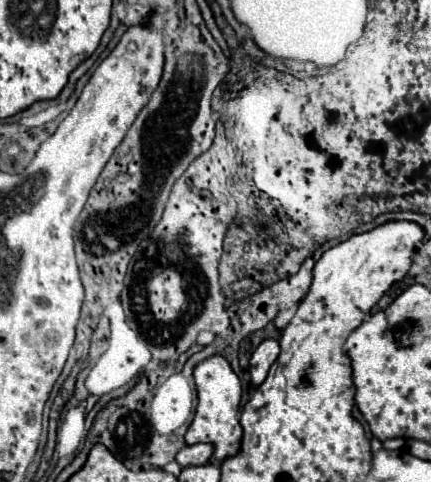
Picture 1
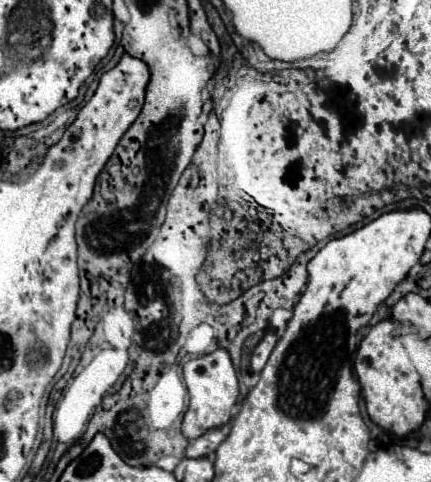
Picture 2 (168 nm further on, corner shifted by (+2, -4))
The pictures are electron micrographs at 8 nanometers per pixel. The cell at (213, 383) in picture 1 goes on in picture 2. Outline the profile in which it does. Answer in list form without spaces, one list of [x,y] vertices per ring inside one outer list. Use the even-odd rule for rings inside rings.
[[[217,349],[209,355],[187,361],[183,365],[183,379],[189,393],[189,407],[183,415],[181,431],[189,441],[193,441],[197,439],[197,435],[203,435],[207,429],[221,427],[231,419],[231,409],[237,403],[237,395],[239,395],[239,383],[229,351],[225,349]]]

